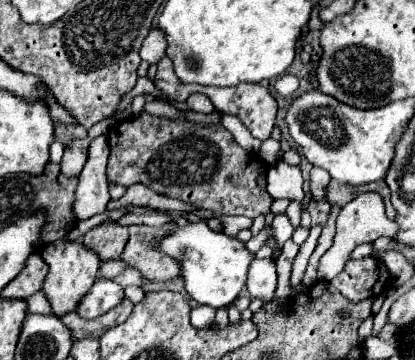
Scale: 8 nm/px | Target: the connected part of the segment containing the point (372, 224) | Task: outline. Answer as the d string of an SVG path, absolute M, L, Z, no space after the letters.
M364 192L356 196L352 202L348 202L342 212L338 214L338 230L334 236L332 248L322 256L320 266L318 266L318 280L332 280L336 274L342 272L348 254L362 242L374 242L380 236L394 238L398 232L398 224L394 220L388 220L384 214L384 202L376 192Z

